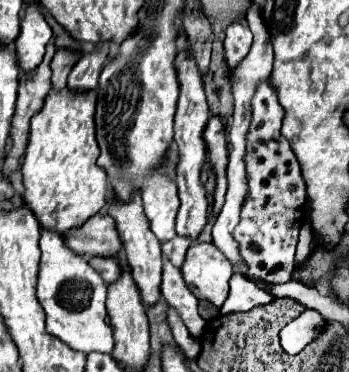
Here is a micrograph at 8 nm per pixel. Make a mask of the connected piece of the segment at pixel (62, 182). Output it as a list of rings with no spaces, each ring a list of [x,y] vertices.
[[[63,88],[61,92],[51,90],[49,96],[45,98],[43,110],[35,114],[31,120],[29,144],[21,164],[23,190],[19,198],[35,214],[43,230],[51,230],[61,236],[65,236],[71,228],[81,226],[85,220],[95,216],[107,204],[109,196],[107,174],[103,168],[97,166],[99,146],[95,140],[95,120],[93,120],[95,102],[97,102],[95,92],[69,92],[69,88]]]

